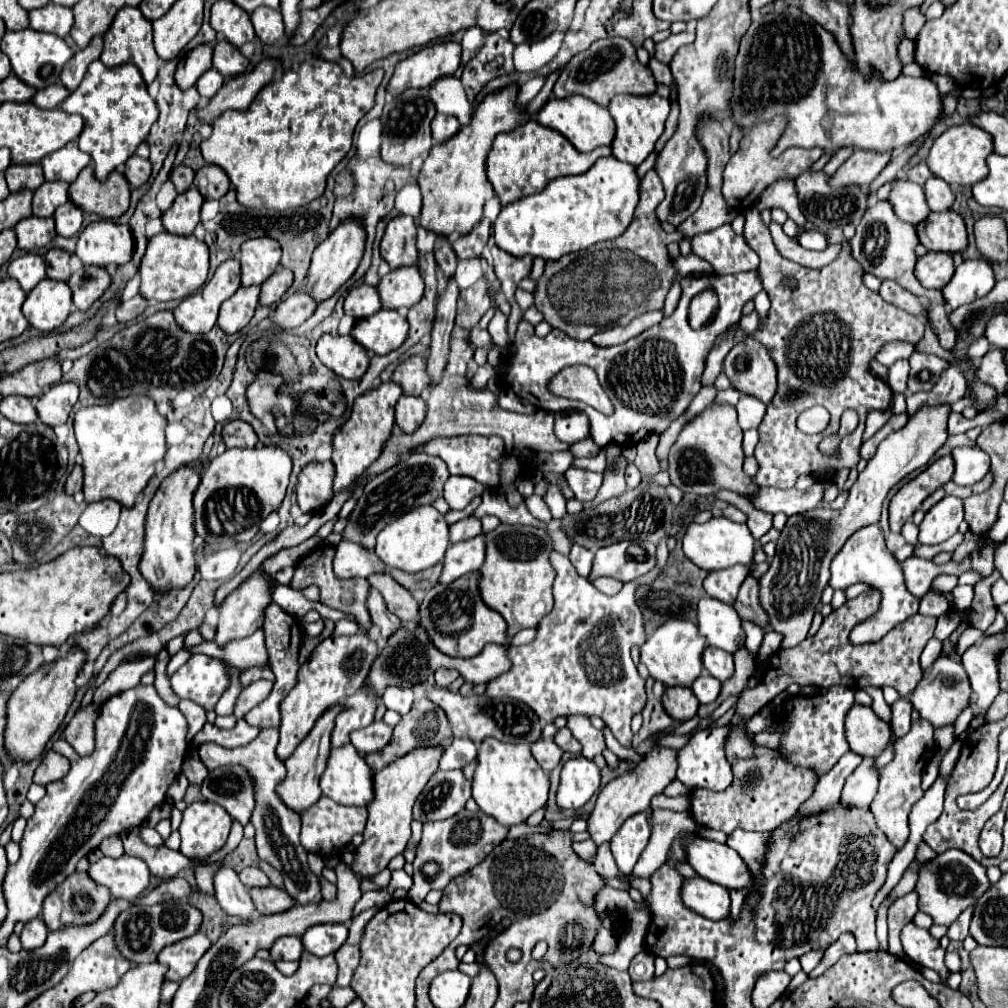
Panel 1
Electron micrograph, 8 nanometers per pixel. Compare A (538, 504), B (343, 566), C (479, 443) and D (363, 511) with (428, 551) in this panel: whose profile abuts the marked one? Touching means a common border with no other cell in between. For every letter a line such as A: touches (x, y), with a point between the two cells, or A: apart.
A: apart
B: touches (380, 560)
C: apart
D: touches (398, 518)

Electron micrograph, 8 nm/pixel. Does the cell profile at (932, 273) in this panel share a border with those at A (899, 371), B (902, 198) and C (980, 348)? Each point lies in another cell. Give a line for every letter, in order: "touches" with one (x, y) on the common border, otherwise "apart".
A: apart
B: apart
C: apart

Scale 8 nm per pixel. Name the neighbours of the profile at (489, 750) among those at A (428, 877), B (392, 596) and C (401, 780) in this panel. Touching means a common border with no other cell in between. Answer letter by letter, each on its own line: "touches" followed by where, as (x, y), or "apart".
A: touches (494, 817)
B: apart
C: apart

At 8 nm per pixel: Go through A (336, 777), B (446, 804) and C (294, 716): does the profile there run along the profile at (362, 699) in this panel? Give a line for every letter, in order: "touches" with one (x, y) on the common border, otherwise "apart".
A: touches (342, 746)
B: apart
C: touches (353, 693)

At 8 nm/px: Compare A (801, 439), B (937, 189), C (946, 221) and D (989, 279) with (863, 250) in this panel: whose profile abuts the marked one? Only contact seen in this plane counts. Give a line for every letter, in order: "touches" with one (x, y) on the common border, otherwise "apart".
A: touches (852, 256)
B: apart
C: touches (917, 234)
D: touches (944, 298)

